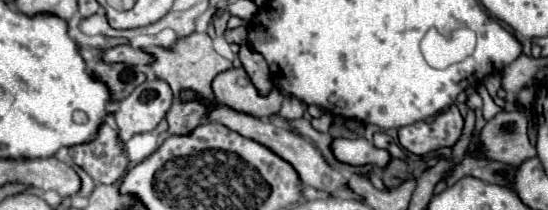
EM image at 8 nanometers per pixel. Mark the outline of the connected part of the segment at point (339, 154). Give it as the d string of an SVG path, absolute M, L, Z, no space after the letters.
M360 137L360 139L334 139L332 149L334 149L334 155L336 155L338 161L350 163L350 165L374 163L378 167L384 167L390 159L388 151L376 149L364 137Z

